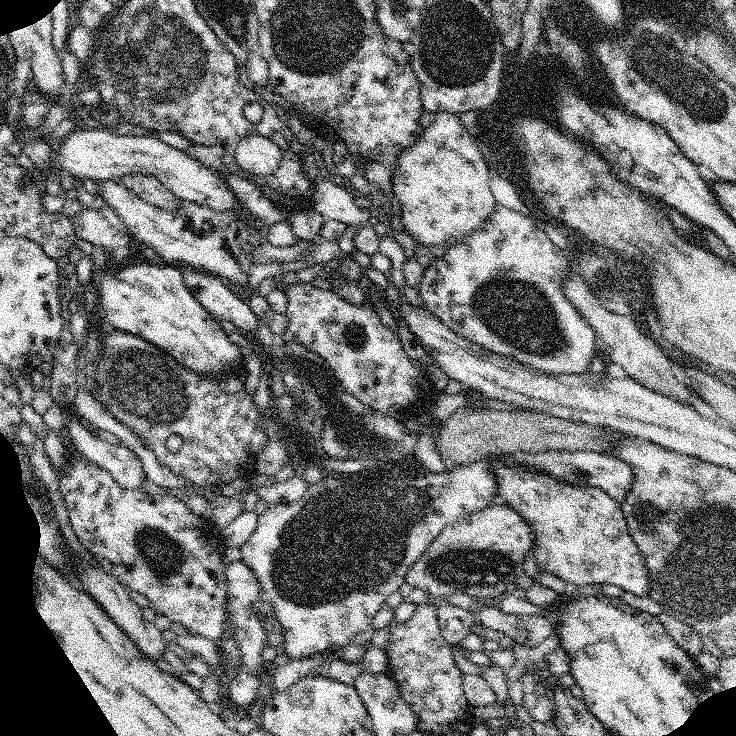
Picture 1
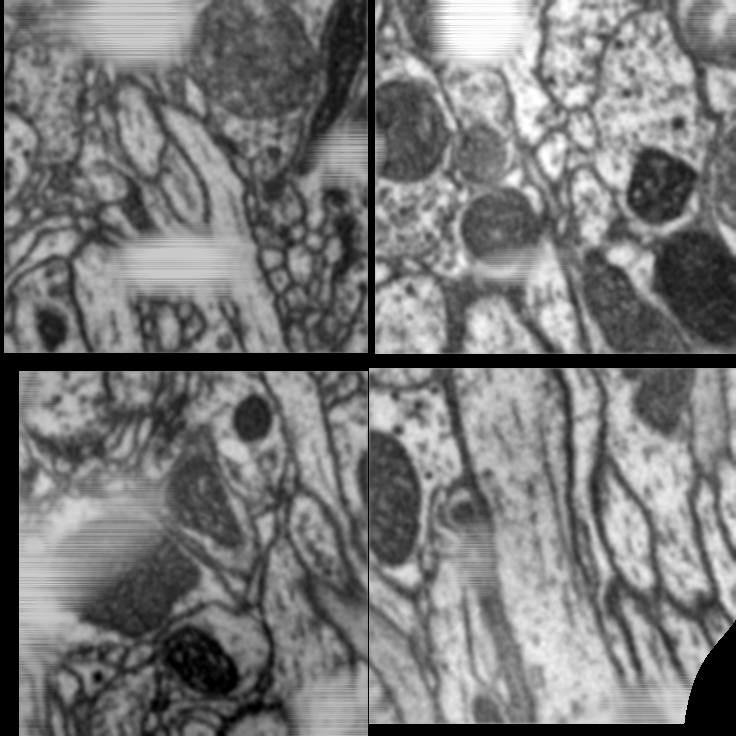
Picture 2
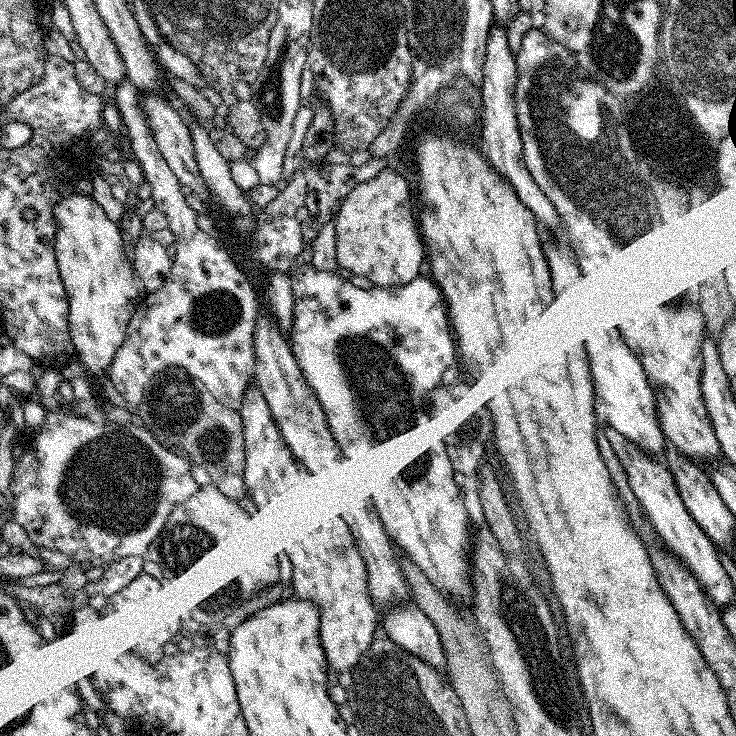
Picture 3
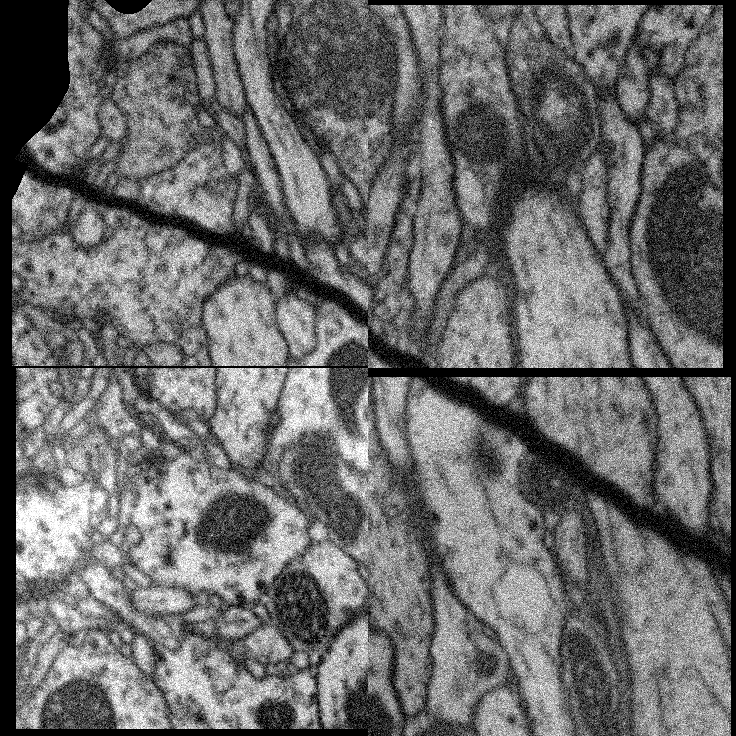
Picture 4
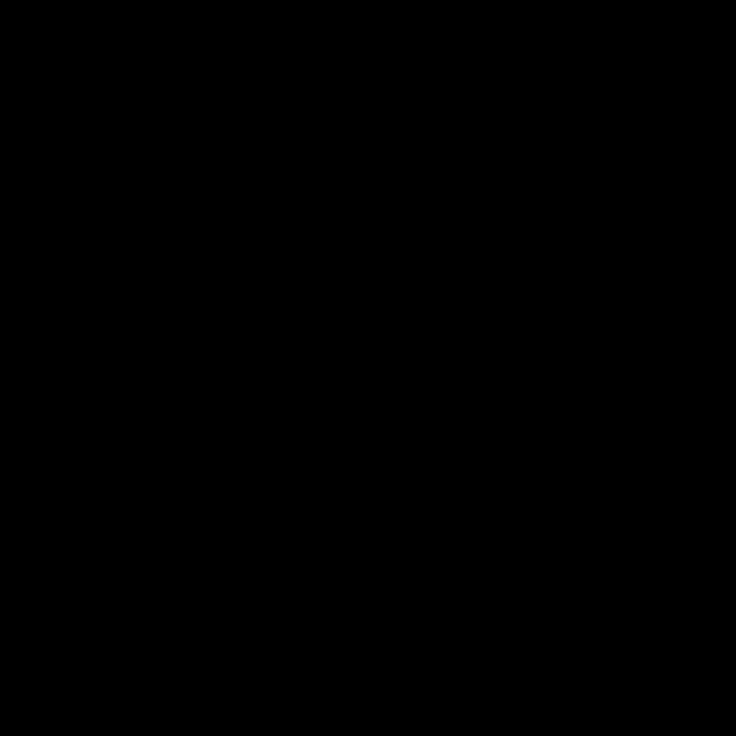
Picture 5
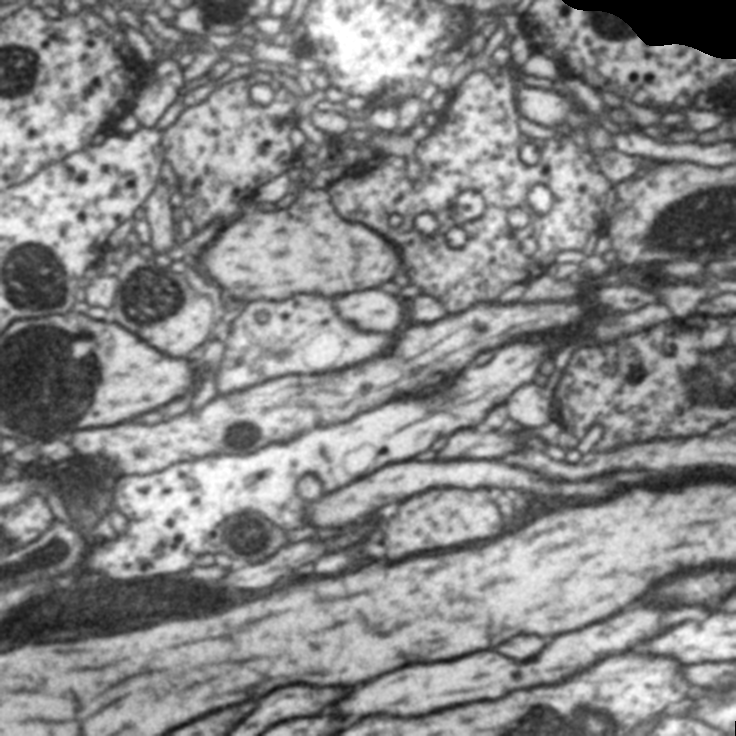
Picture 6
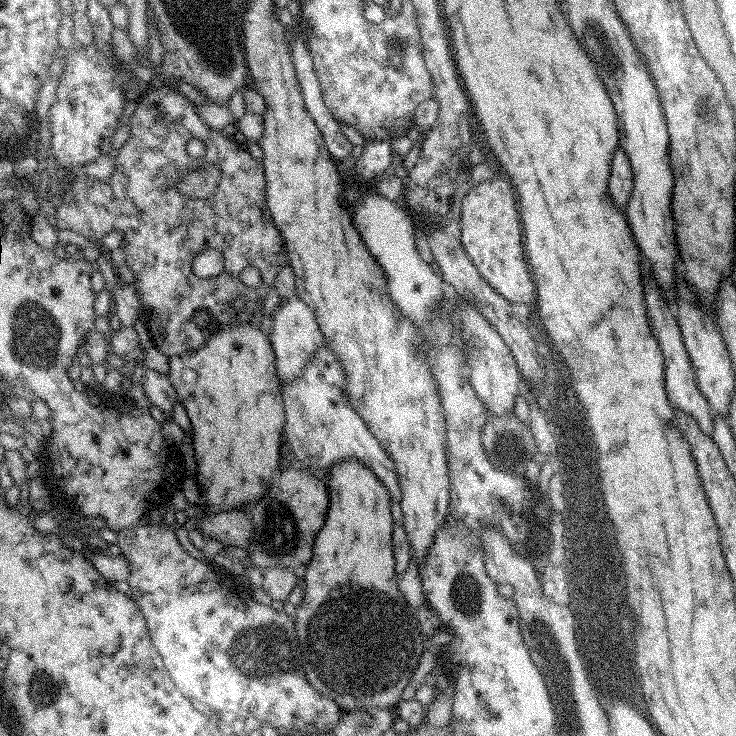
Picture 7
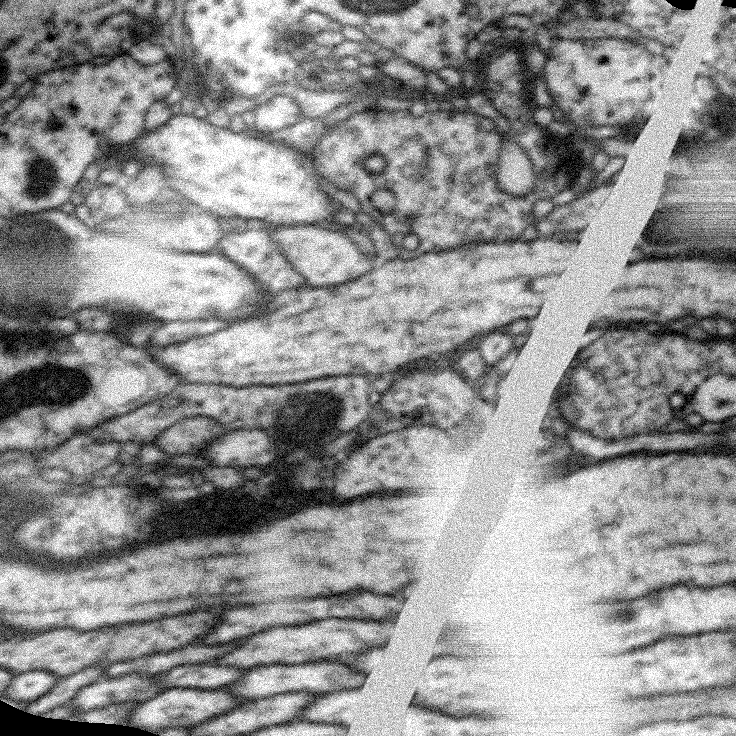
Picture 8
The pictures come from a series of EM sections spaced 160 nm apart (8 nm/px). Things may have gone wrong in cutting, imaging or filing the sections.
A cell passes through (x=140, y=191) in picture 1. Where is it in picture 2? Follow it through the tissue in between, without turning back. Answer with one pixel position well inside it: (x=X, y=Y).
(x=189, y=199)

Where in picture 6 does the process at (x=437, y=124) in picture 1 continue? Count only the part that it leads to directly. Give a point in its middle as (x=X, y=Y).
(x=443, y=518)

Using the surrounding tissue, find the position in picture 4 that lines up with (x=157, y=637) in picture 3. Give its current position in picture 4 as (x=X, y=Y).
(x=241, y=663)

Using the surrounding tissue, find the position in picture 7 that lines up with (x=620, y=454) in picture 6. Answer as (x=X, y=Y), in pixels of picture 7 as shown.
(x=424, y=63)

